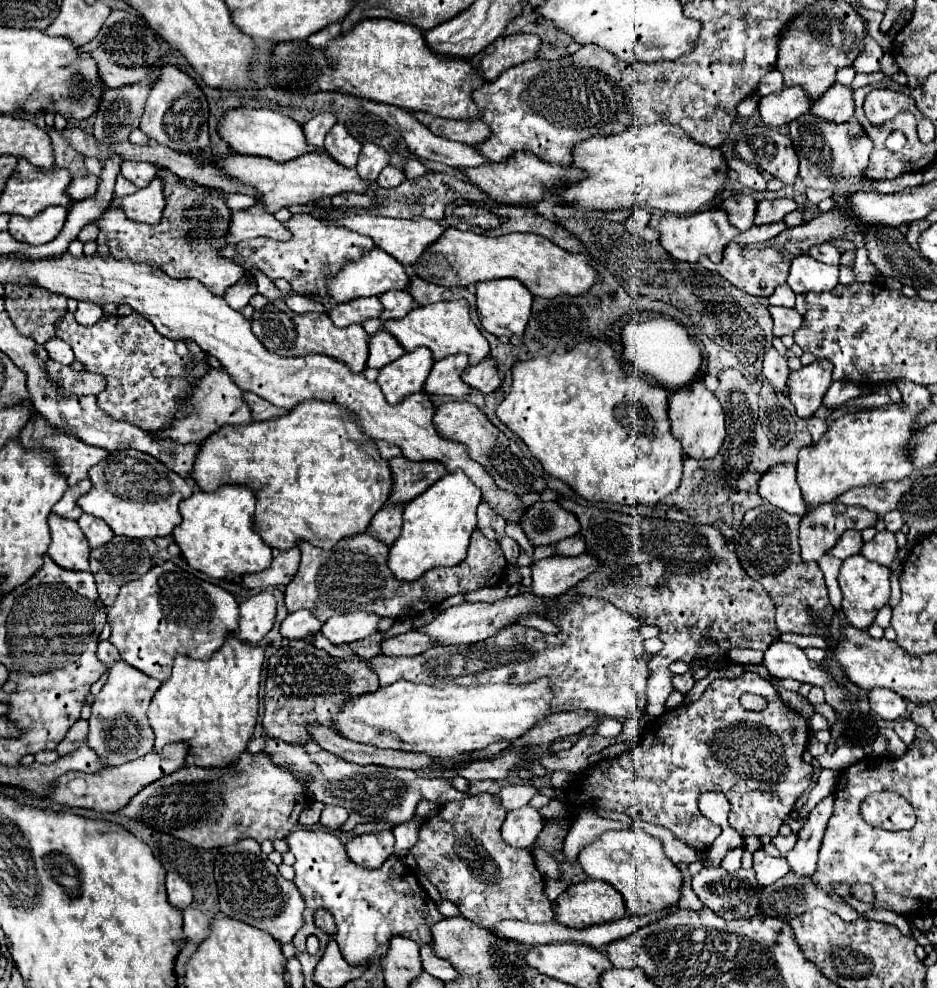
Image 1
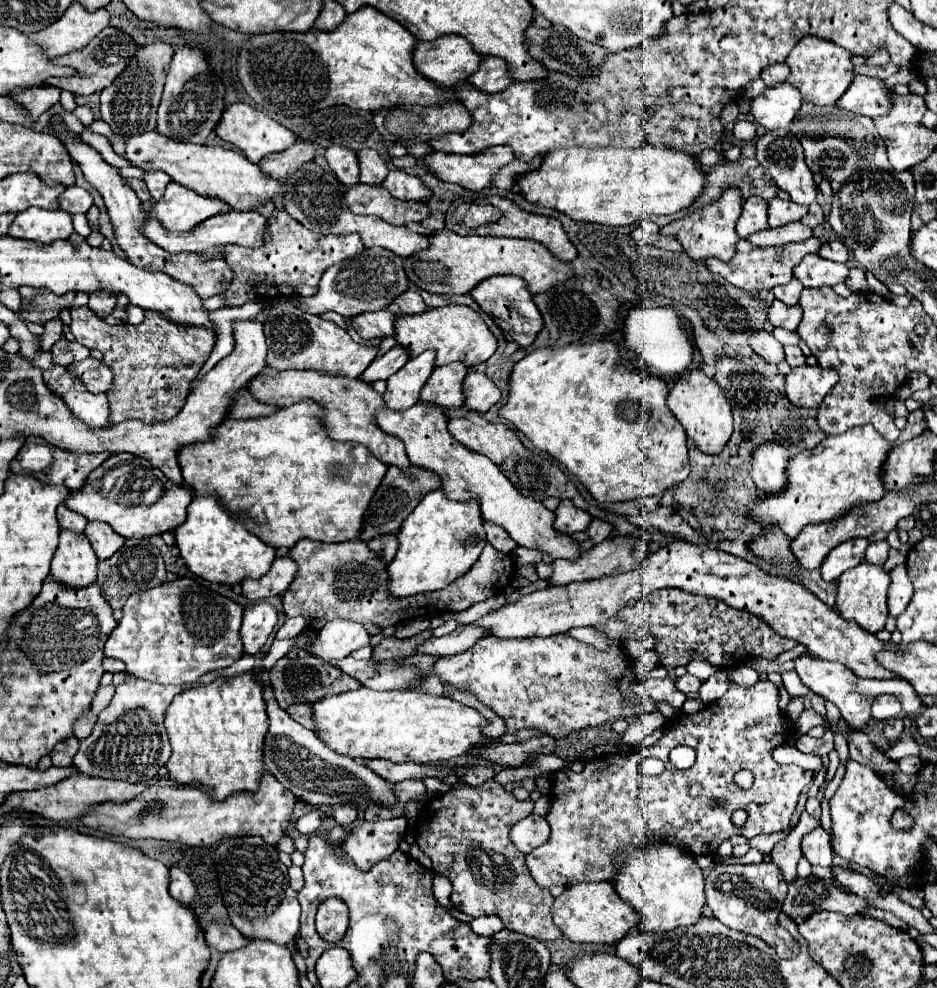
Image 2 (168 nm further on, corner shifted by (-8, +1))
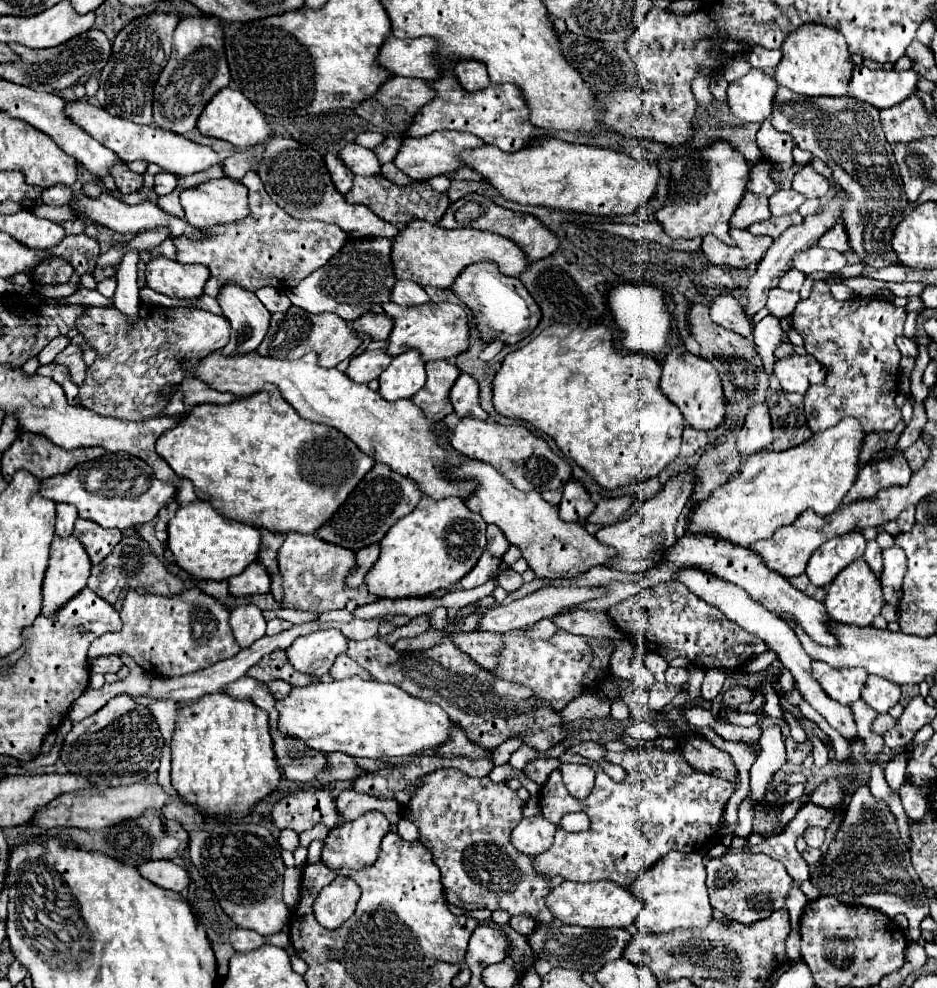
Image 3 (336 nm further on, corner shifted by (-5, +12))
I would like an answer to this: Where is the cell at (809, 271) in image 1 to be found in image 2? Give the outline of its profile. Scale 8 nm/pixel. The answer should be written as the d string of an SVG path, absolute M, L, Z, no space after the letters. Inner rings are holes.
M806 255L796 267L794 277L804 287L822 287L822 285L836 285L848 277L848 267L842 263L834 263L822 259L820 255Z

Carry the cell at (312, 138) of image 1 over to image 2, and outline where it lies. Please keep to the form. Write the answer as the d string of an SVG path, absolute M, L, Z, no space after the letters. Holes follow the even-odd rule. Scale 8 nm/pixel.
M298 141L282 153L272 153L272 155L264 157L258 163L258 167L260 167L260 171L268 171L268 175L272 175L272 179L284 179L286 173L294 173L306 161L312 161L312 159L314 159L314 143Z

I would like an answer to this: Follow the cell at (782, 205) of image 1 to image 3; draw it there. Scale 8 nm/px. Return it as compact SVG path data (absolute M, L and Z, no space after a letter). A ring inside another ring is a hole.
M777 190L773 196L769 196L769 208L771 216L783 216L795 212L805 202L805 196L793 190Z

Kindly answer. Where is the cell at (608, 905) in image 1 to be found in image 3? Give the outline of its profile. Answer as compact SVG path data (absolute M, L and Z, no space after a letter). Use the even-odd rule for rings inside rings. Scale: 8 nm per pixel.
M563 882L545 898L547 908L557 920L587 928L631 928L641 912L641 902L615 882Z

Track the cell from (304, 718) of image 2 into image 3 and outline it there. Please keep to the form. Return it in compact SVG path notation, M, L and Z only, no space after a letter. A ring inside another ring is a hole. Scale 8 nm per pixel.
M275 680L275 682L269 682L269 690L271 690L271 694L277 700L283 700L283 698L287 698L291 694L291 684L281 682L281 680Z

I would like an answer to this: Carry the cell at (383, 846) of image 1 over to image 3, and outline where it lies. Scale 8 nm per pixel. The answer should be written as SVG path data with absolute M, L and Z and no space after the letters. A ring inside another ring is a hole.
M365 812L353 822L345 822L333 830L329 830L325 838L325 848L321 854L321 862L325 862L329 868L353 868L361 870L365 866L371 866L377 860L379 846L383 836L389 832L391 822L381 812Z

